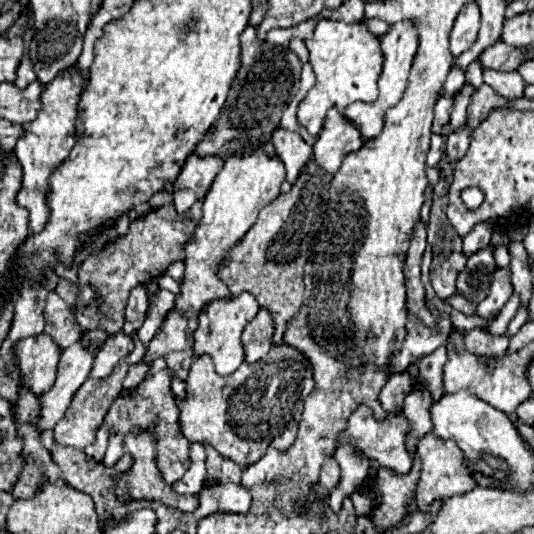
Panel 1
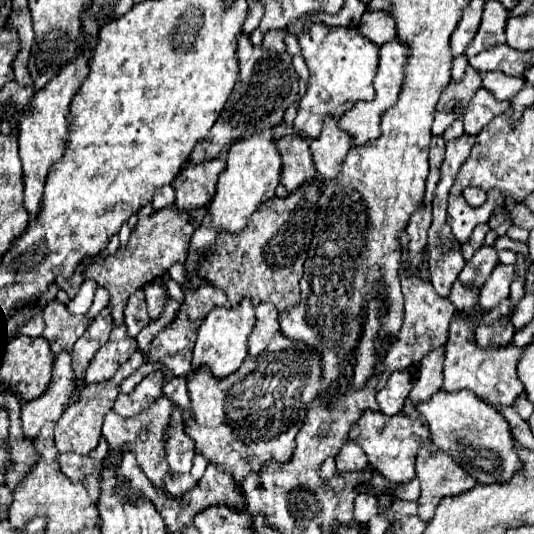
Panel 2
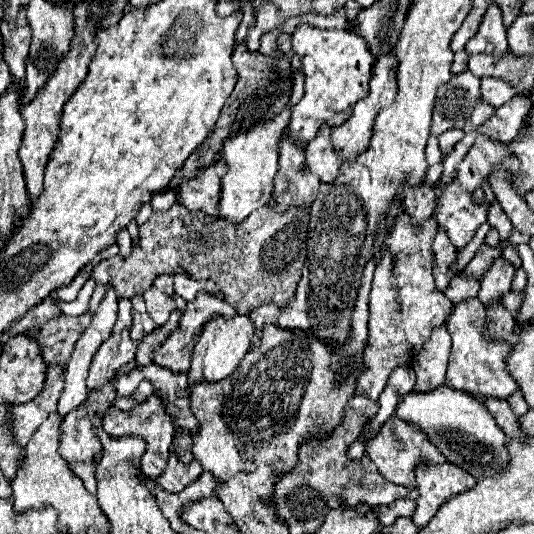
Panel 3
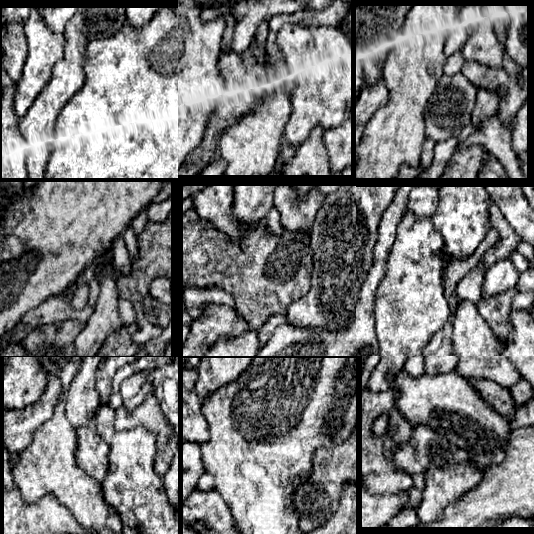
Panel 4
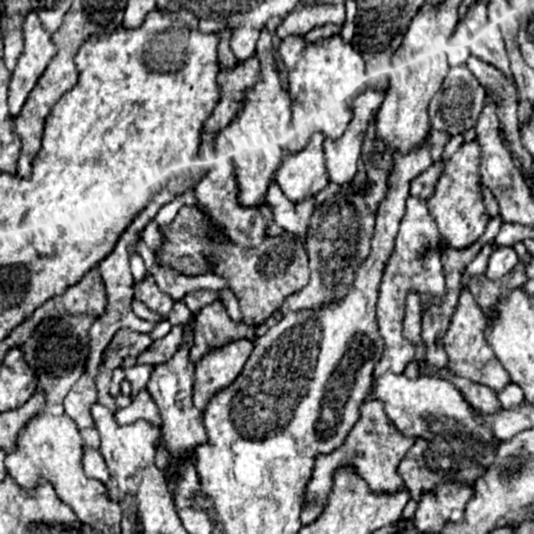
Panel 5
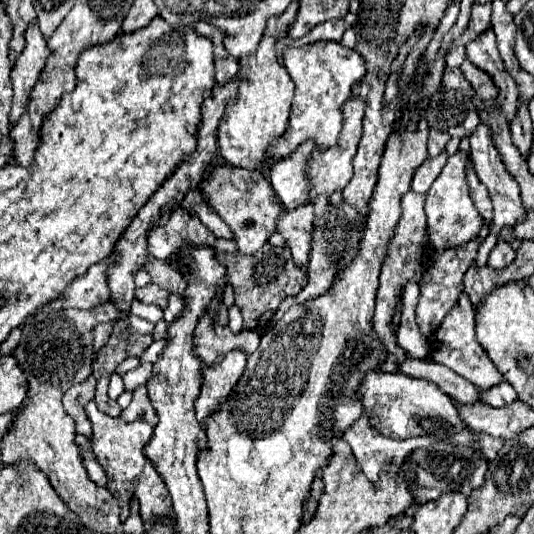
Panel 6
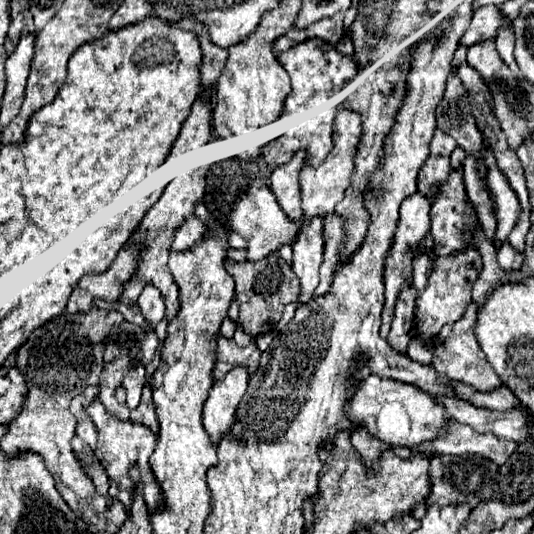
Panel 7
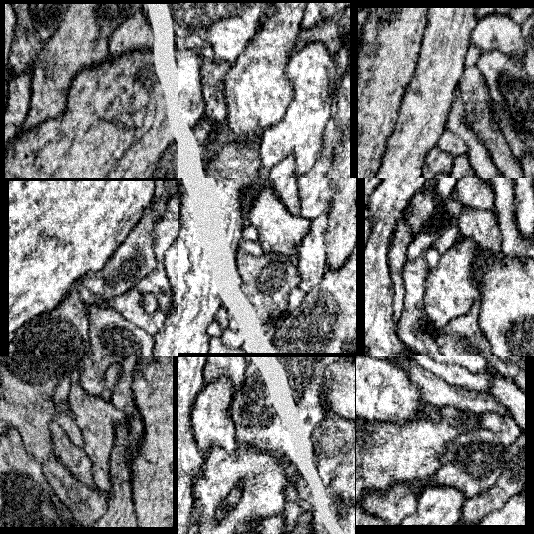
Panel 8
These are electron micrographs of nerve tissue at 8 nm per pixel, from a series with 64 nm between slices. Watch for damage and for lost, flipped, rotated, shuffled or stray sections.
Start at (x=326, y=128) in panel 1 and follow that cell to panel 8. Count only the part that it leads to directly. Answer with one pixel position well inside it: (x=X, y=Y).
(x=285, y=185)

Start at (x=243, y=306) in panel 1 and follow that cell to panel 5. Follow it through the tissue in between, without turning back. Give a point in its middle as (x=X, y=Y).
(x=219, y=370)

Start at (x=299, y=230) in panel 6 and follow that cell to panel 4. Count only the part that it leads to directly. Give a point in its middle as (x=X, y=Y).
(x=297, y=216)

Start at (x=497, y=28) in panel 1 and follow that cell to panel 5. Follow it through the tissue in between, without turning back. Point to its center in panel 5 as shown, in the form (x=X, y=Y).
(x=488, y=46)

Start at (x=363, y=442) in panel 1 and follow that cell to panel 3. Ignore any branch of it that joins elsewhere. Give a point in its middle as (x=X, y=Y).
(x=397, y=450)

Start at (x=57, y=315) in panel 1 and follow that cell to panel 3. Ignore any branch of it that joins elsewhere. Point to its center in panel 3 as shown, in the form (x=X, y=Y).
(x=57, y=340)

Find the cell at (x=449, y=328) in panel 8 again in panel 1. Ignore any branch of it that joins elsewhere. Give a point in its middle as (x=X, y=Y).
(x=502, y=383)

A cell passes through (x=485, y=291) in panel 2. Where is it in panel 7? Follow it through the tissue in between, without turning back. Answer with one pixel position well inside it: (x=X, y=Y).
(x=510, y=260)

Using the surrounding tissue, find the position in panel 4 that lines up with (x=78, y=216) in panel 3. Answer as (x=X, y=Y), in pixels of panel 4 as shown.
(x=74, y=219)

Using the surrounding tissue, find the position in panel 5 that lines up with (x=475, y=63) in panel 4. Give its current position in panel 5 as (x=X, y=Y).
(x=483, y=57)

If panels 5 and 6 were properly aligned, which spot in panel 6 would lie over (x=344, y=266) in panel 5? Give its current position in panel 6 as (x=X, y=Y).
(x=341, y=267)

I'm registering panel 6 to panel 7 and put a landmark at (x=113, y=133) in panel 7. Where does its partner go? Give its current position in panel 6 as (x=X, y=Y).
(x=118, y=140)

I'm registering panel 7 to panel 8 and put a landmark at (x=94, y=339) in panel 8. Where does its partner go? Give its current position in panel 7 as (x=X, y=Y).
(x=103, y=341)

